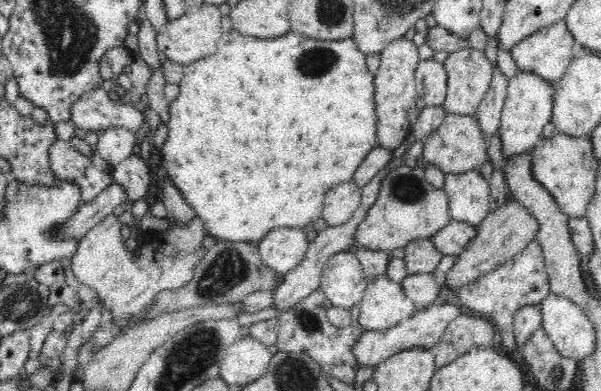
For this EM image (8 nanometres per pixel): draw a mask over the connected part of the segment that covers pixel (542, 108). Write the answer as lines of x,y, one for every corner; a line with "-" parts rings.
531,71
518,73
509,79
505,102
501,111
499,128
502,156
508,159
531,153
543,140
543,127
551,122
552,100
555,85
544,81

